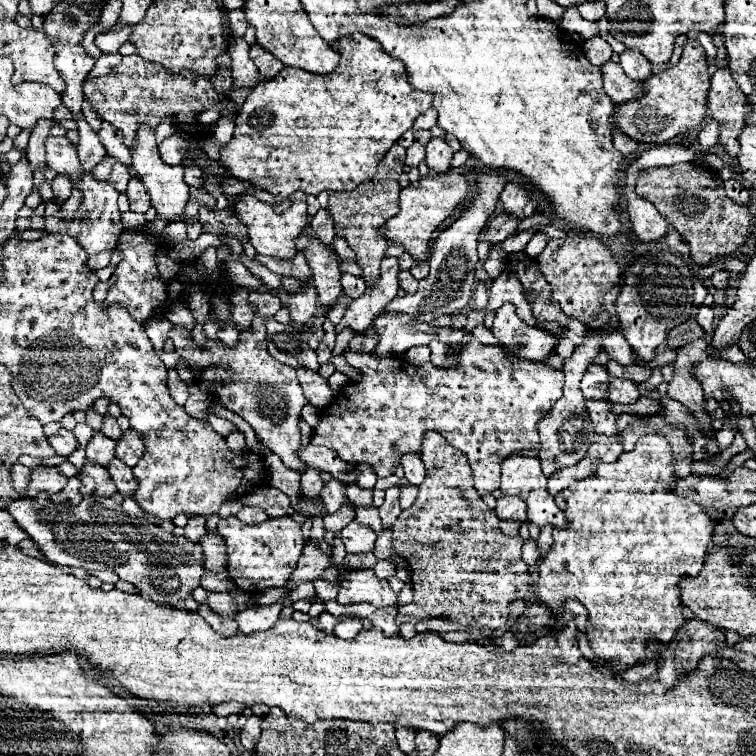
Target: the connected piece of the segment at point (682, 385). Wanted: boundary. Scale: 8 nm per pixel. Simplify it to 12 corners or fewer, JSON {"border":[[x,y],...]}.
{"border":[[706,338],[680,348],[668,396],[688,406],[704,430],[712,418],[692,376],[692,364],[708,358]]}

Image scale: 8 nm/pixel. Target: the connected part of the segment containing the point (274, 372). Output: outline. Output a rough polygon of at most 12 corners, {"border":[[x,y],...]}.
{"border":[[252,290],[256,316],[234,346],[184,326],[170,338],[196,384],[298,470],[292,366],[266,350],[280,300]]}

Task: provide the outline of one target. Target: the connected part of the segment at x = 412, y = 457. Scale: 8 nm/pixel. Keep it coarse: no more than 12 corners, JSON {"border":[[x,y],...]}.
{"border":[[420,454],[402,456],[408,484],[420,486],[426,468]]}

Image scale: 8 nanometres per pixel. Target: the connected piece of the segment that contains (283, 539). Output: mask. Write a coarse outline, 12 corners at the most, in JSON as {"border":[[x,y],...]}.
{"border":[[290,516],[222,518],[228,574],[244,592],[282,588],[304,534]]}

